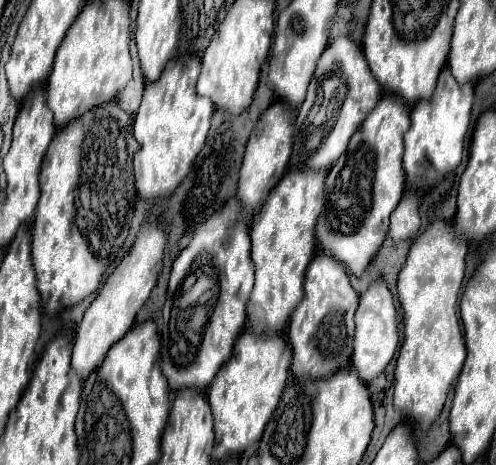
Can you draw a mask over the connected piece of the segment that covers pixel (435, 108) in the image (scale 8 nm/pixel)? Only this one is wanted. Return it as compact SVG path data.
M445 67L437 79L437 87L427 101L415 103L411 111L411 127L403 137L405 155L403 167L407 173L407 189L415 193L427 193L429 189L419 189L433 183L439 177L445 177L453 171L463 157L463 141L469 129L473 105L473 87L461 87L453 79L451 71Z

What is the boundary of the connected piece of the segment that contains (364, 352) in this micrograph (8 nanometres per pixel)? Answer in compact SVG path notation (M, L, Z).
M377 279L369 285L369 289L359 297L359 307L355 313L355 355L351 357L353 367L357 369L359 377L367 383L383 373L387 363L393 359L395 349L399 345L399 321L397 309L383 279Z

